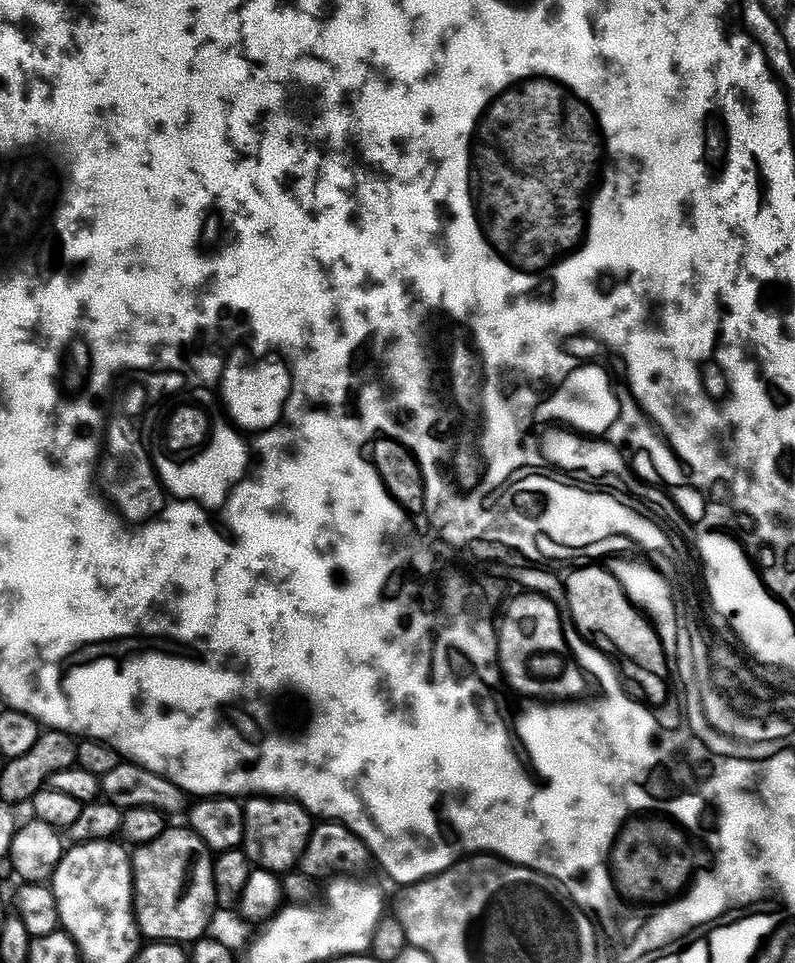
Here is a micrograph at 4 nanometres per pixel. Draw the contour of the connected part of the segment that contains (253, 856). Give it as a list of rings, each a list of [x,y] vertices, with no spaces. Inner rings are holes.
[[[252,798],[243,805],[242,851],[257,869],[271,874],[288,872],[303,861],[312,837],[314,817],[302,805],[283,798]]]

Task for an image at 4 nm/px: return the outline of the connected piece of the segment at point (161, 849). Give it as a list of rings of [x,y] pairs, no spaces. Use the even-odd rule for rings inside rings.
[[[169,827],[154,842],[133,851],[131,858],[136,875],[136,923],[141,933],[152,942],[205,939],[217,895],[214,853],[202,837],[187,827]]]

